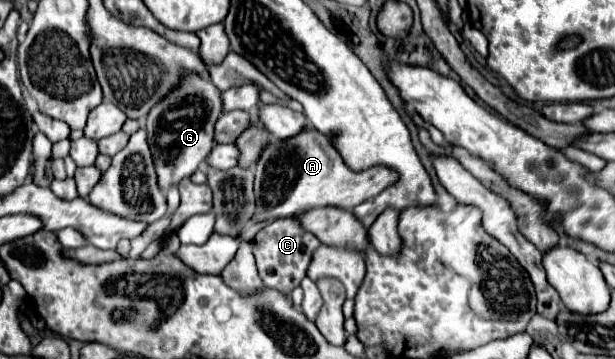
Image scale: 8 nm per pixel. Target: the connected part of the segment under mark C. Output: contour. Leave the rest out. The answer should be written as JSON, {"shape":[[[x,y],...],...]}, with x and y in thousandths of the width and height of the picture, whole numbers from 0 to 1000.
{"shape":[[[454,604],[454,610],[441,616],[411,666],[411,710],[415,710],[418,749],[421,749],[428,788],[434,799],[460,811],[463,822],[473,822],[473,811],[493,783],[506,710],[519,682],[522,682],[522,671],[509,649],[489,638],[486,616],[480,616],[473,604],[467,604],[467,610]]]}

